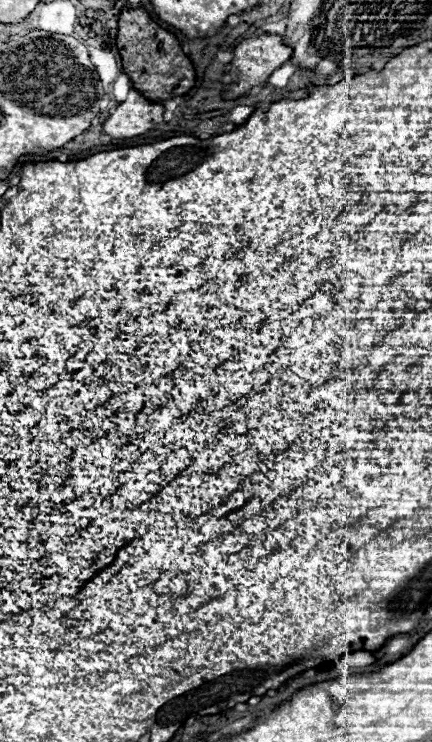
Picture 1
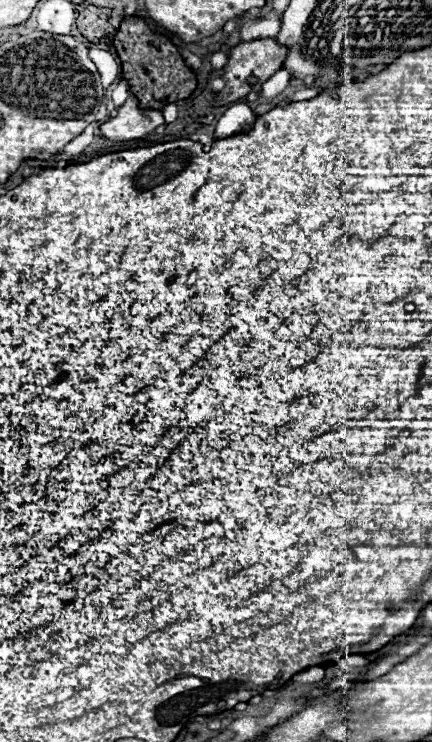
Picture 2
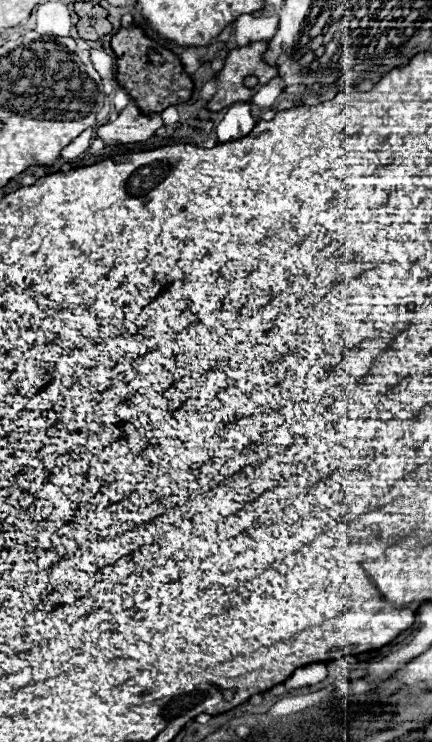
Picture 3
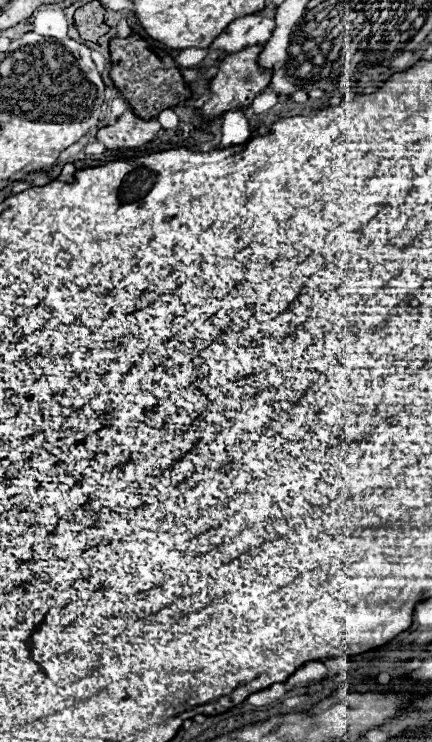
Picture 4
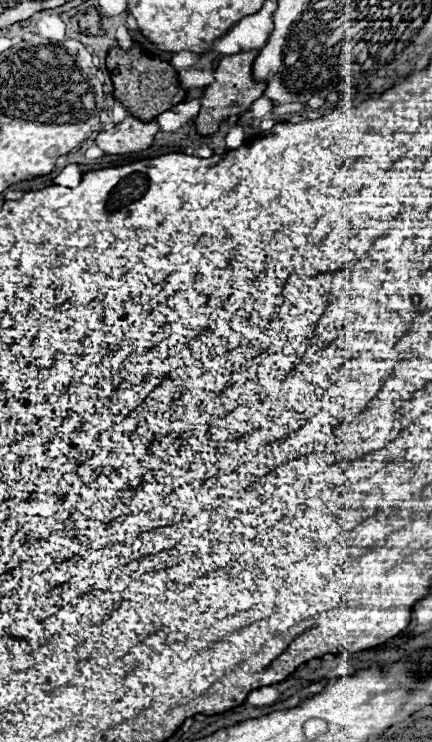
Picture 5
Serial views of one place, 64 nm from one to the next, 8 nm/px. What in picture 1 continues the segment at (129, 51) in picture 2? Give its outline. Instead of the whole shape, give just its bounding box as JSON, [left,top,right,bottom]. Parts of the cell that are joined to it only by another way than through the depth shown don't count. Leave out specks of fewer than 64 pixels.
[116,8,196,102]

